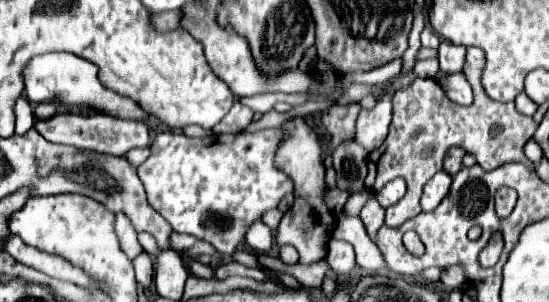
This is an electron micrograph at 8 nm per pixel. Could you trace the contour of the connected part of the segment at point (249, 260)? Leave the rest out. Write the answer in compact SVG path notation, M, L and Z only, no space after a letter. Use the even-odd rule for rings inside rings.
M237 250L235 254L233 254L233 260L237 260L237 262L241 262L241 264L245 264L245 266L249 266L249 268L259 268L265 276L267 273L265 271L265 266L253 256L253 254L249 254L249 252L243 252L243 250Z

